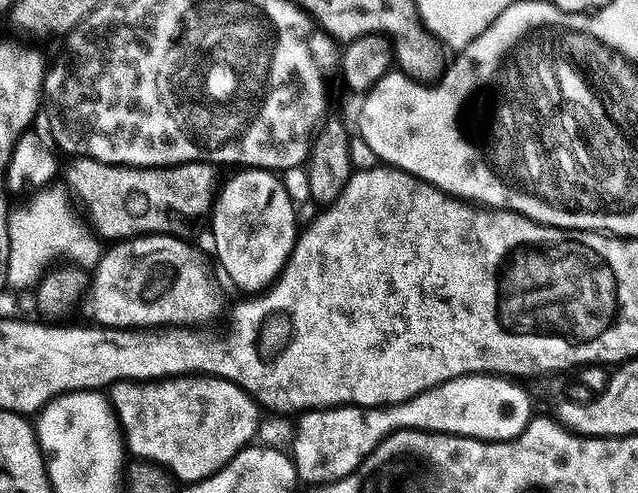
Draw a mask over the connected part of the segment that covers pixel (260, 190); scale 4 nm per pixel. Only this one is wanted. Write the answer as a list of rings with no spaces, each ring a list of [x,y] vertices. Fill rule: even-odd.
[[[240,169],[230,180],[223,182],[217,194],[212,214],[209,216],[210,231],[214,234],[214,251],[218,254],[221,274],[231,279],[242,291],[262,293],[286,269],[286,262],[294,252],[294,241],[300,234],[300,223],[294,220],[296,204],[286,192],[283,180],[275,172],[265,169]]]

